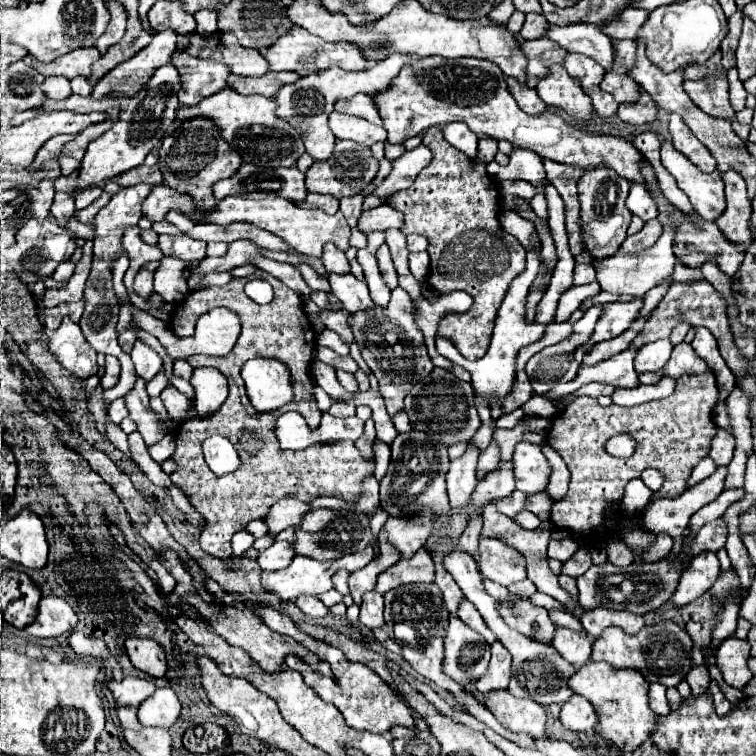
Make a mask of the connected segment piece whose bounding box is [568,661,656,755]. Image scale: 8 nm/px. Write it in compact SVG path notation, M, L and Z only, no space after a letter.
M588 661L580 667L570 679L568 685L574 693L586 697L598 713L598 735L606 741L612 741L618 749L624 749L630 755L640 747L656 727L656 713L648 705L648 687L642 673L636 669L616 669L606 661Z

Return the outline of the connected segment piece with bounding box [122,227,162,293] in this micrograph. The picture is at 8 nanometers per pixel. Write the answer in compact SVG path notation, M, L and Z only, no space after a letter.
M130 227L130 229L126 231L124 239L122 239L128 257L132 257L132 265L130 265L130 269L128 269L126 277L124 277L124 285L126 285L128 293L130 293L130 289L132 289L134 273L136 273L144 263L148 263L148 261L158 261L158 259L162 257L160 249L158 249L158 247L152 247L152 245L146 245L146 243L140 239L138 233L140 233L140 227Z

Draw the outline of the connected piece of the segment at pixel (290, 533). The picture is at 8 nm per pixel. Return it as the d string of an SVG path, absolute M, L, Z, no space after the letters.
M288 527L276 535L274 545L268 547L266 551L262 551L258 557L258 563L262 569L278 571L292 563L292 557L296 555L296 553L292 553L292 541L296 541L294 533L296 533L296 527Z

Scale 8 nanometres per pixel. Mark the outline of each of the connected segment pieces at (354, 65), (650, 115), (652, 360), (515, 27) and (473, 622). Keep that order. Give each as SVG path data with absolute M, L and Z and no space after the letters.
M292 27L290 33L286 33L284 37L280 37L280 41L272 43L266 51L264 57L268 61L270 71L292 71L298 73L300 77L308 75L308 73L316 73L316 71L324 71L330 67L340 67L344 71L364 71L368 69L372 63L368 63L362 55L362 51L356 45L348 45L348 43L326 43L324 39L308 33L302 27Z
M642 93L638 103L634 103L634 105L620 105L618 117L622 121L626 121L626 123L632 123L632 125L646 125L646 123L656 121L658 107L646 93Z
M660 339L656 343L644 345L636 357L634 357L634 369L636 373L648 373L648 371L658 371L662 369L672 353L672 343L670 339Z
M515 10L512 16L510 17L506 27L511 33L517 34L520 32L524 21L525 14L518 10Z
M464 599L464 601L460 601L460 609L458 609L458 617L466 623L466 625L470 625L472 629L476 629L480 635L484 635L486 637L486 641L488 643L494 643L496 641L496 635L484 625L484 619L480 617L480 613L474 609L474 605L468 601L468 599Z

